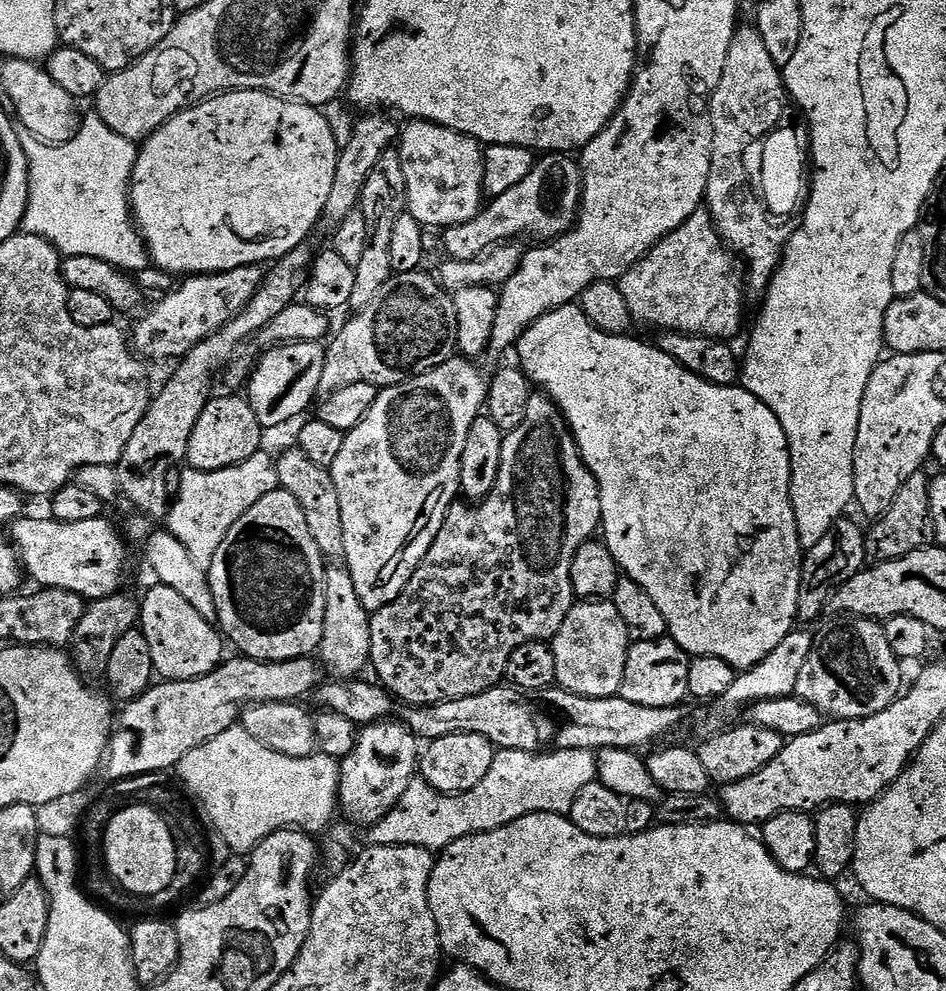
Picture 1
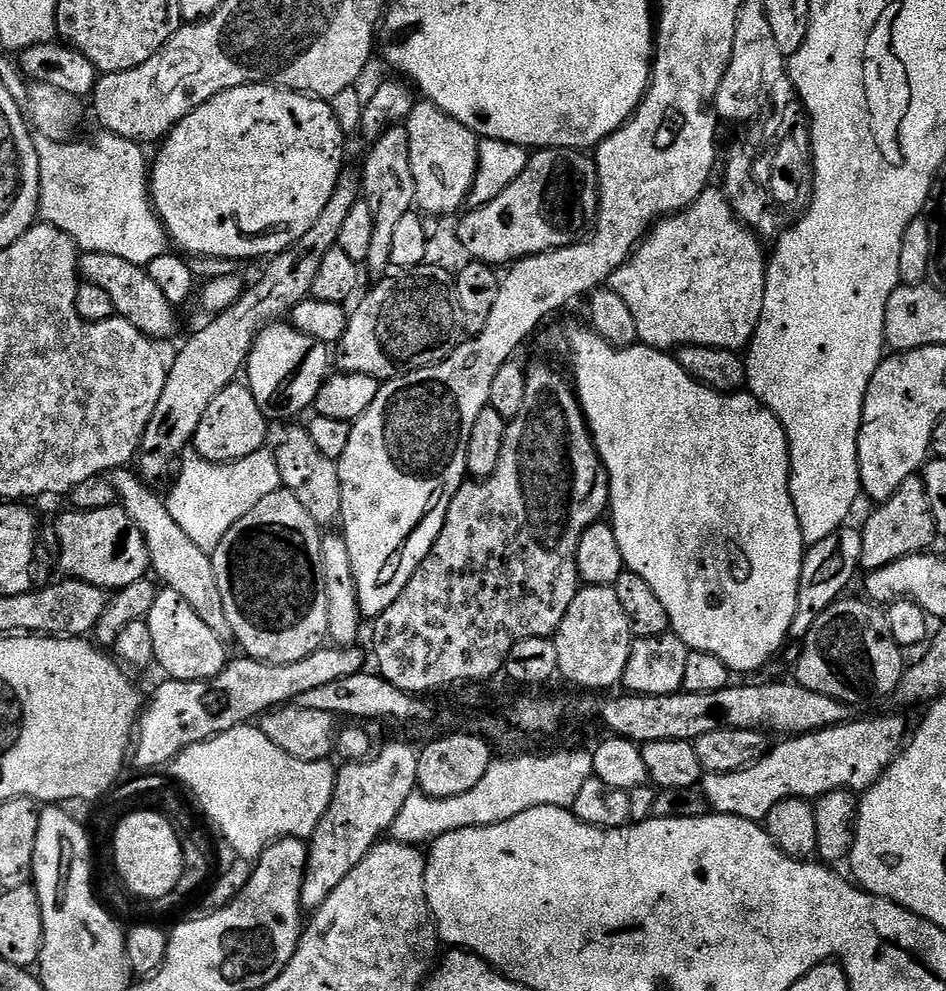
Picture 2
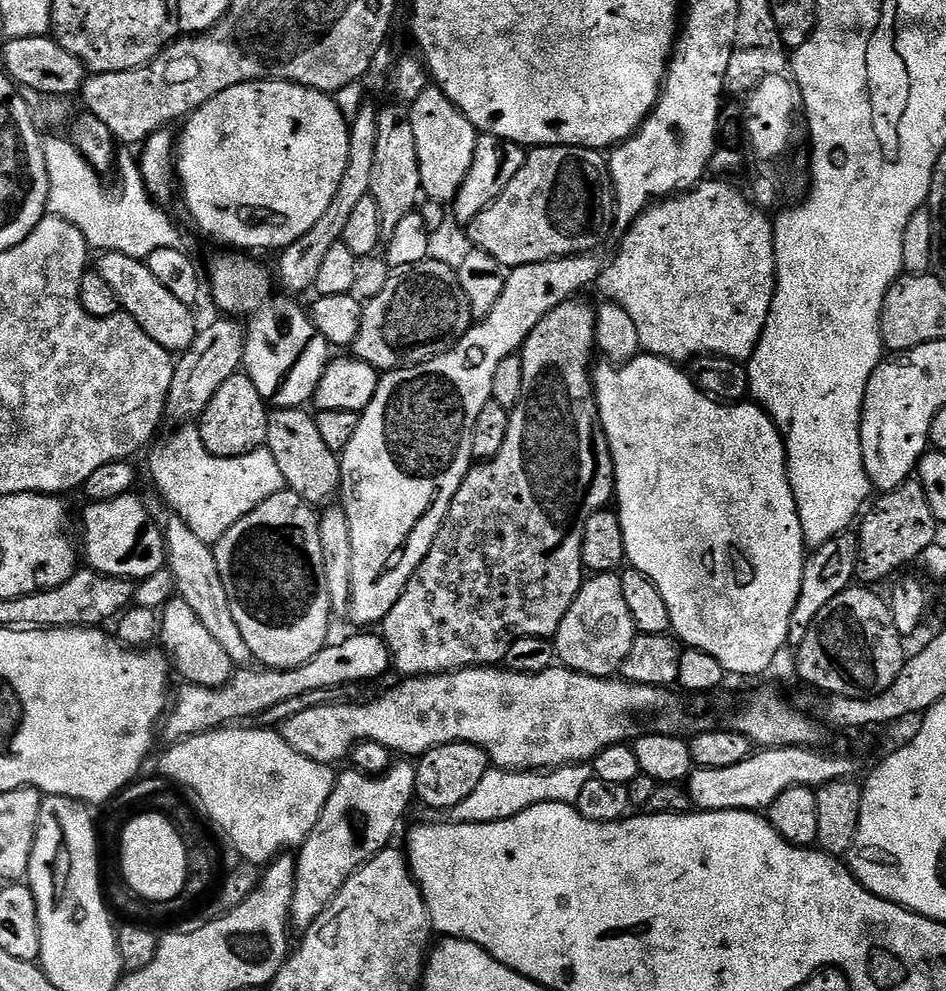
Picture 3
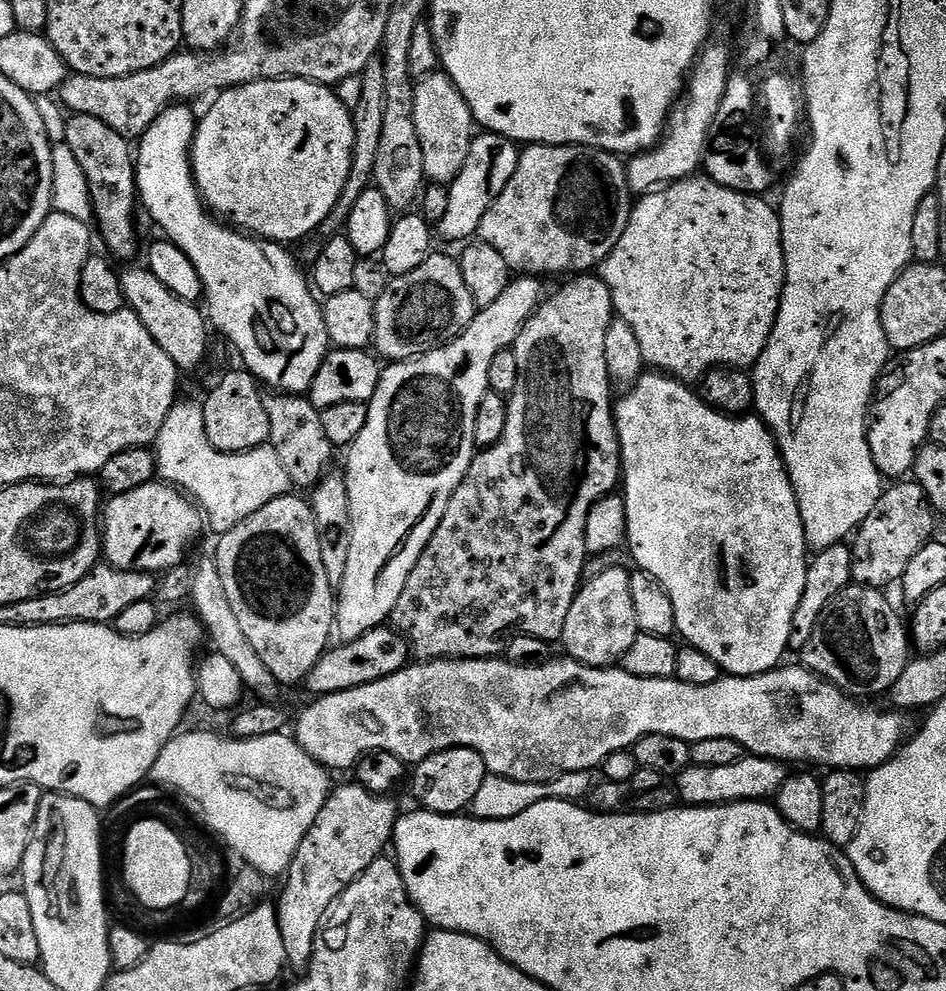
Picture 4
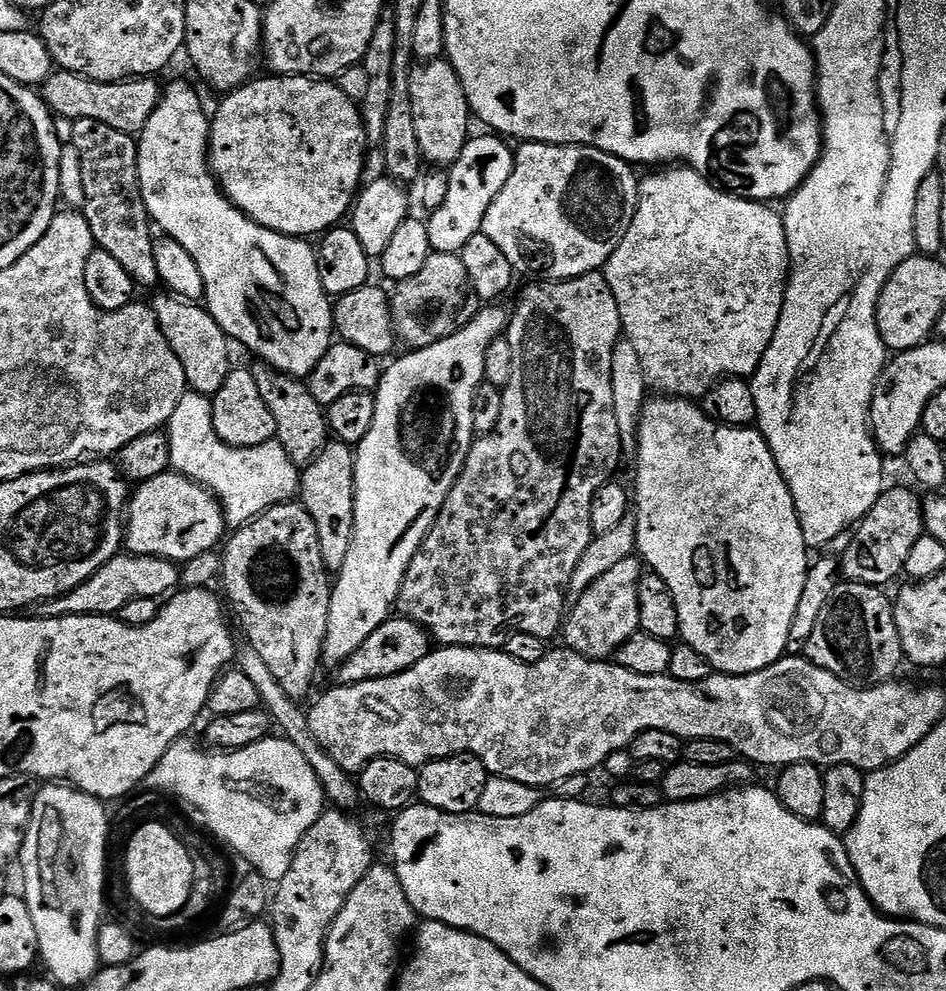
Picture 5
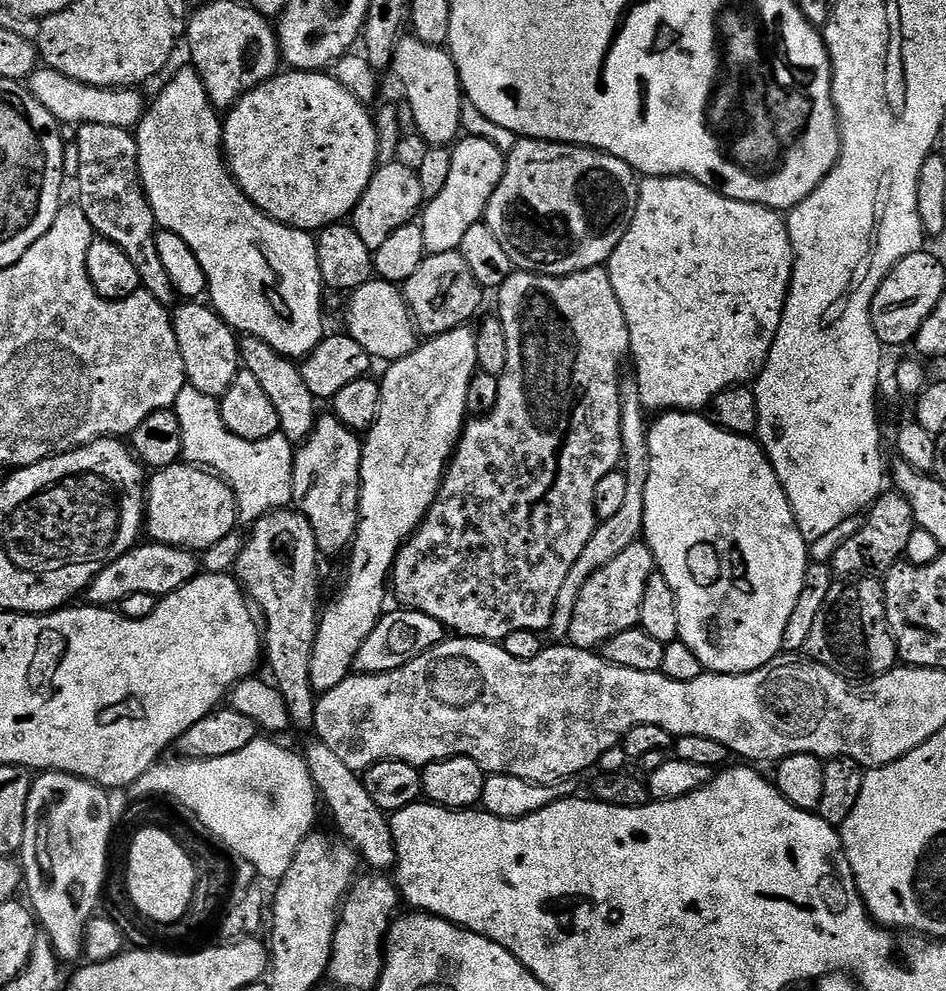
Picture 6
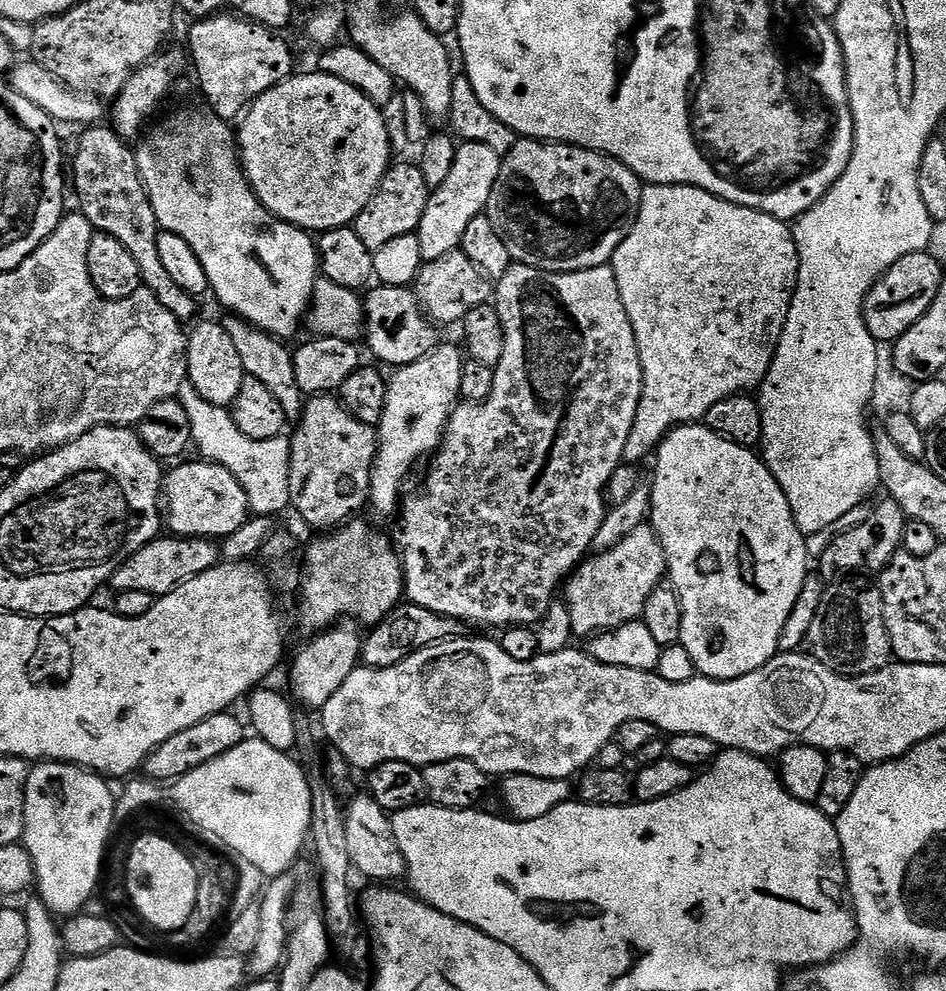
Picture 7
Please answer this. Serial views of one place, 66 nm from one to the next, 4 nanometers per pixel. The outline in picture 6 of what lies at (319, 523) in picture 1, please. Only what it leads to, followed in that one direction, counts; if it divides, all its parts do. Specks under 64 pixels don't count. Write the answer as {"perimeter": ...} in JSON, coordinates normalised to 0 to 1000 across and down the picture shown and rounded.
{"perimeter":[[[258,339],[254,343],[254,366],[257,374],[268,377],[268,381],[273,381],[274,387],[277,388],[277,394],[281,394],[281,399],[285,402],[290,415],[294,418],[296,437],[310,450],[320,448],[334,429],[336,405],[323,391],[323,384],[317,376],[317,367],[312,362],[294,357],[292,353],[281,349],[281,345],[267,339]]]}

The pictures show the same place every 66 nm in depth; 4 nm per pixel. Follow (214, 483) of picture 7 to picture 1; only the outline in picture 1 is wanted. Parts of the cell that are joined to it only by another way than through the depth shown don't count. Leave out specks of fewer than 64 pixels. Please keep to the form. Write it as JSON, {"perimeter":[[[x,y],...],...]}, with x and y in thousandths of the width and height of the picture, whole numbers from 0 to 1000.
{"perimeter":[[[112,521],[88,527],[30,524],[22,523],[12,530],[11,544],[17,551],[24,576],[29,580],[31,577],[42,593],[74,595],[93,607],[118,602],[130,594],[135,553],[130,538]]]}

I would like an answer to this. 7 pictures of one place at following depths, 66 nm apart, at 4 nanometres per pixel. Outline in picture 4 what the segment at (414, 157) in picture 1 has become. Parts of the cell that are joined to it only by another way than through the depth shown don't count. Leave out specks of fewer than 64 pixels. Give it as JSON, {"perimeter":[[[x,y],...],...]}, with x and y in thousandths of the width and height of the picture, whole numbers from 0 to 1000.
{"perimeter":[[[467,71],[439,82],[439,87],[438,131],[442,131],[442,144],[446,147],[448,177],[458,187],[477,187],[501,140],[499,112],[484,87]]]}

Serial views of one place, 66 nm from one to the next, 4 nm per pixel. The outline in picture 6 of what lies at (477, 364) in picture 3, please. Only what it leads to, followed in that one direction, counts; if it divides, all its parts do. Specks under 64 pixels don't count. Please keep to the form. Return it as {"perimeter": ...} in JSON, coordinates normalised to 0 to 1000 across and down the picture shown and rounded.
{"perimeter":[[[492,329],[449,342],[432,359],[413,364],[409,371],[410,376],[404,379],[402,388],[400,422],[383,444],[385,457],[381,471],[381,530],[376,532],[376,543],[370,550],[372,566],[368,569],[368,582],[355,606],[347,615],[341,615],[332,644],[327,676],[328,688],[334,700],[353,696],[353,692],[373,681],[378,656],[383,648],[391,644],[391,636],[395,636],[407,617],[406,593],[408,597],[423,550],[429,549],[431,543],[440,538],[463,498],[469,476],[474,473],[474,465],[482,456],[495,420],[493,394],[497,390],[497,381],[505,373],[502,334]]]}

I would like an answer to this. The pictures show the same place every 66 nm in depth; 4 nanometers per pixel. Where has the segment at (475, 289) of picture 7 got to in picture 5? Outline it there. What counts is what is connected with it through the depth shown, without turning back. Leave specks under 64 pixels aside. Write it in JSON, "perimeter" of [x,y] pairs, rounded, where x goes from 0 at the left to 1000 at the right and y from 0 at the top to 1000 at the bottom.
{"perimeter":[[[458,254],[438,281],[429,281],[413,292],[414,331],[419,342],[431,353],[459,349],[467,341],[476,341],[493,329],[505,311],[505,304],[497,289],[497,276],[488,268],[488,260],[480,254]]]}

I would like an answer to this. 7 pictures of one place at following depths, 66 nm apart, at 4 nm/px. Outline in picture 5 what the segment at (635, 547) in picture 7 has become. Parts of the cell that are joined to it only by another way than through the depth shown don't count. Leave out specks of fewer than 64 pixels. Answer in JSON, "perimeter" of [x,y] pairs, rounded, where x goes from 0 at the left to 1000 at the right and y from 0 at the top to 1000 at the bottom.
{"perimeter":[[[671,560],[648,571],[599,619],[594,631],[595,649],[605,657],[625,666],[643,666],[664,645],[677,637],[674,624],[674,587],[679,580],[679,569]]]}

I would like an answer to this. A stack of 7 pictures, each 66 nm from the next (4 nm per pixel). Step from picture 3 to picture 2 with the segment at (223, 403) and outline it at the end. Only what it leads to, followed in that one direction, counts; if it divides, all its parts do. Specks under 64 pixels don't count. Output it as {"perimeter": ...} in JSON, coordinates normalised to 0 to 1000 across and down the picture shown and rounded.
{"perimeter":[[[251,385],[239,390],[235,398],[229,398],[226,406],[218,414],[209,434],[205,438],[202,451],[206,459],[227,468],[245,468],[256,462],[264,462],[264,458],[276,455],[283,444],[285,426],[273,414],[273,406],[268,406],[268,398],[261,386]]]}

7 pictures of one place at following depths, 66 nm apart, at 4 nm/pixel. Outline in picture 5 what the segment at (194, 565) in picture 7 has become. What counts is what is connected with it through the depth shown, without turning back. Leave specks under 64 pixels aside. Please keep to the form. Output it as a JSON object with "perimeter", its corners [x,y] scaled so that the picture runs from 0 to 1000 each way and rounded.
{"perimeter":[[[125,559],[108,571],[94,585],[78,591],[70,600],[59,605],[48,605],[41,610],[43,623],[49,622],[123,622],[142,603],[169,605],[190,593],[190,573],[182,565],[171,562]]]}

